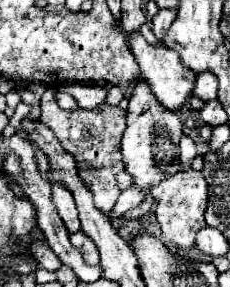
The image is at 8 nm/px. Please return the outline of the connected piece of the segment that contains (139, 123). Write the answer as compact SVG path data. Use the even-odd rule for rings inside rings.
M143 78L135 82L125 112L127 130L121 140L123 162L125 170L135 178L135 186L141 192L145 192L145 188L157 186L159 182L179 172L179 140L183 134L183 124L175 112L167 110L163 104L157 102L157 98L151 94L151 88L147 88L147 82L143 82Z

